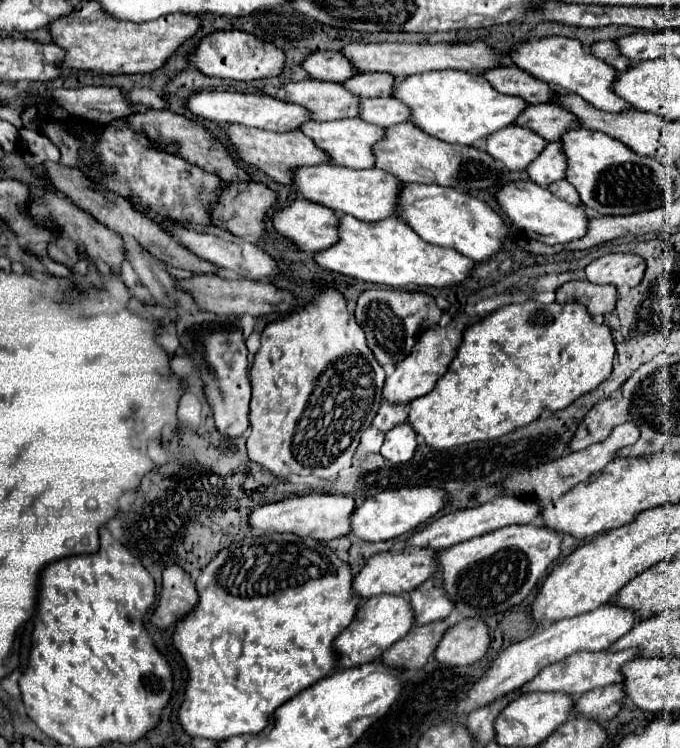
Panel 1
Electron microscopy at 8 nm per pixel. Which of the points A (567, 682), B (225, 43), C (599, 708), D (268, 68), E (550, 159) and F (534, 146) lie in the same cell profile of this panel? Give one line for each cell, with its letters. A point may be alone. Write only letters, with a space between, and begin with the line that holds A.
A
B D
C
E
F

